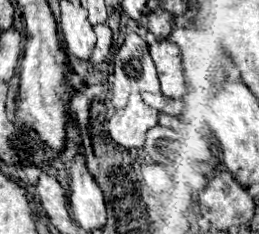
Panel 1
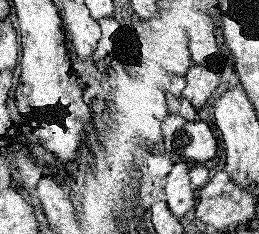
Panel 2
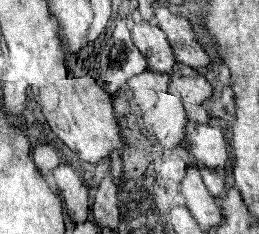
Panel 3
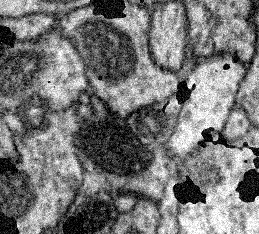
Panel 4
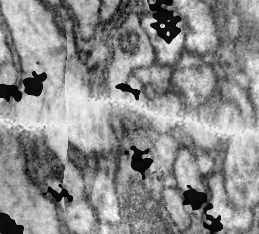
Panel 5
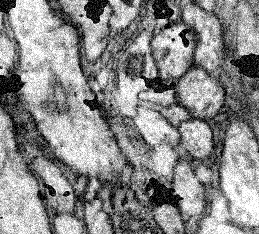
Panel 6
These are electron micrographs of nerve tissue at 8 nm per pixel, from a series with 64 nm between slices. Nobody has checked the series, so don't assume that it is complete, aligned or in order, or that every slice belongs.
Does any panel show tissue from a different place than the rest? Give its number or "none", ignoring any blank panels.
4

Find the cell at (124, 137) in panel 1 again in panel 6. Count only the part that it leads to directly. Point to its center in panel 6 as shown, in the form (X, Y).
(154, 126)

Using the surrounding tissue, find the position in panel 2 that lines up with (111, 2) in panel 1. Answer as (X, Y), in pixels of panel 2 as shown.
(117, 0)

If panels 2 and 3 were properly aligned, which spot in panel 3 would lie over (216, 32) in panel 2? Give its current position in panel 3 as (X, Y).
(197, 38)

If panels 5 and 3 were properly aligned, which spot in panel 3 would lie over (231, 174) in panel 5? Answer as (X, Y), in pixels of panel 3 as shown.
(246, 193)

